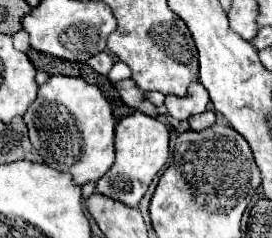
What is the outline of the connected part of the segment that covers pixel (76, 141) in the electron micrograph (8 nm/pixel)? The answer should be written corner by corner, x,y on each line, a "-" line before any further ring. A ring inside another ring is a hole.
51,76
39,86
37,100
27,108
23,120
29,128
29,140
43,162
55,170
69,172
79,186
97,182
115,162
111,104
97,86
87,84
83,78

